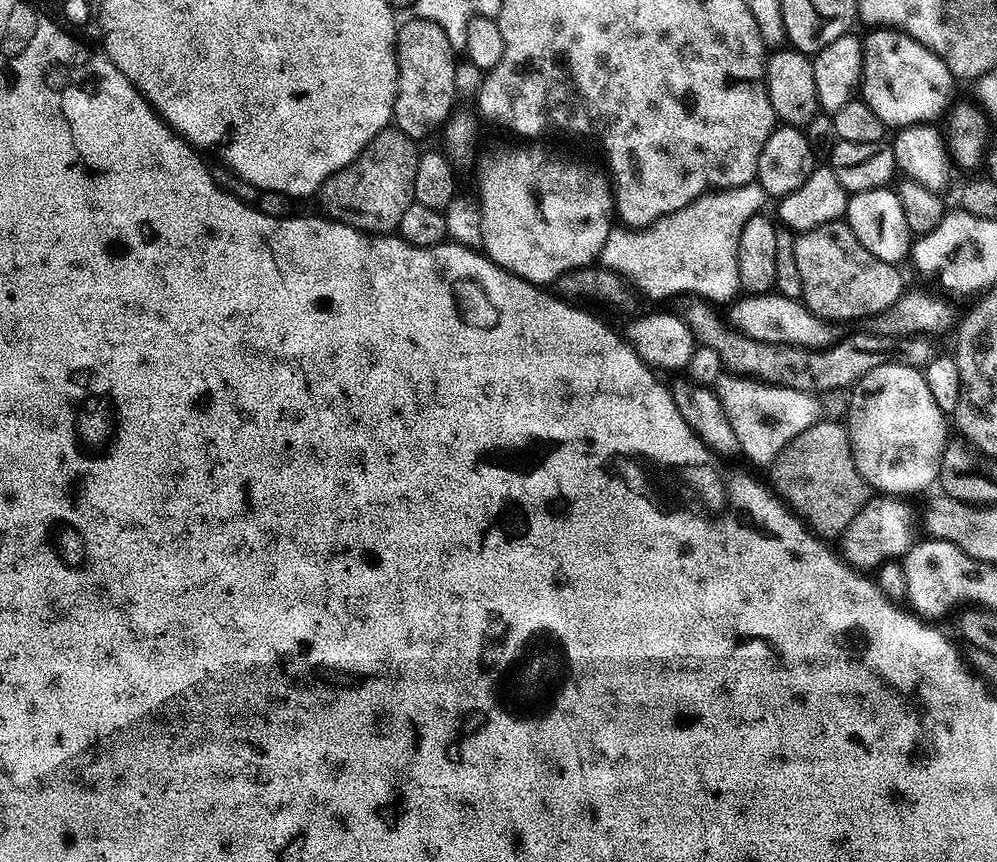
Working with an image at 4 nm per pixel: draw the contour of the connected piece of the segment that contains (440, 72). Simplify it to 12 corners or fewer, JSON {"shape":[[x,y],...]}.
{"shape":[[440,26],[396,30],[395,127],[423,142],[456,104]]}

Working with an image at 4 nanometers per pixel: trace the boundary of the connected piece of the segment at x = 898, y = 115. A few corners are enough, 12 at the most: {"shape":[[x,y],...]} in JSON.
{"shape":[[895,28],[863,37],[859,95],[892,130],[953,107],[954,78]]}

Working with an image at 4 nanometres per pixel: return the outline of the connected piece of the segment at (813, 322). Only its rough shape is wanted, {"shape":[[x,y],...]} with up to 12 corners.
{"shape":[[744,294],[731,327],[758,342],[823,350],[831,323],[800,300]]}

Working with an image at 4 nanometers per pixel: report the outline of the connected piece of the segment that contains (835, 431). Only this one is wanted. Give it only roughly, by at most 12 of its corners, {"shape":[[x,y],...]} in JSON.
{"shape":[[827,418],[772,461],[771,491],[821,538],[866,506],[847,427]]}

